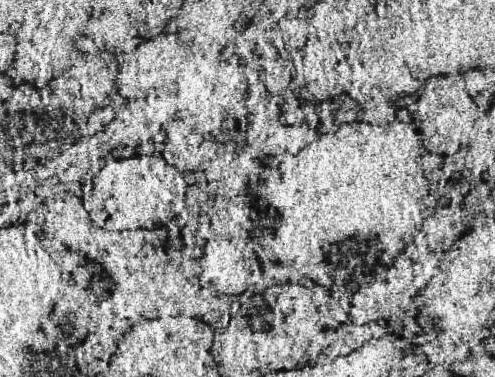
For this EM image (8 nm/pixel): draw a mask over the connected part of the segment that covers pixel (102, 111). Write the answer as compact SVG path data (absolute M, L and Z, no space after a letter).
M112 106L98 108L98 110L90 116L90 120L88 120L88 132L90 132L90 134L102 132L102 130L116 118L116 114L118 114L118 112L116 112Z

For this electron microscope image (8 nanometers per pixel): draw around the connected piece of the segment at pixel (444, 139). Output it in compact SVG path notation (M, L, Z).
M438 76L432 78L418 102L416 102L416 112L414 112L422 144L428 152L438 154L438 156L452 156L456 154L462 146L470 142L470 138L476 132L476 120L478 120L478 106L474 98L466 92L464 82L456 76Z

